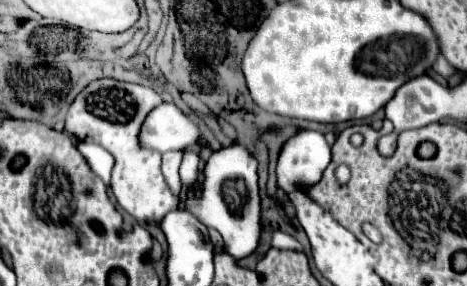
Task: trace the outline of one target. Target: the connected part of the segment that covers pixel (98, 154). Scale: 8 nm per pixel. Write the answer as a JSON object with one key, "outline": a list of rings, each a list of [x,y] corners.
{"outline":[[[79,142],[79,152],[87,154],[85,150],[89,150],[89,154],[93,154],[91,158],[87,156],[87,164],[91,166],[91,170],[109,186],[111,180],[111,170],[113,170],[113,156],[107,150],[99,150],[97,144],[87,144],[87,142]]]}

